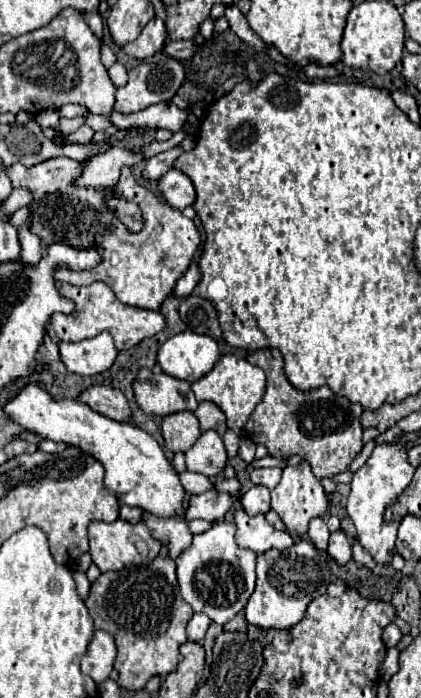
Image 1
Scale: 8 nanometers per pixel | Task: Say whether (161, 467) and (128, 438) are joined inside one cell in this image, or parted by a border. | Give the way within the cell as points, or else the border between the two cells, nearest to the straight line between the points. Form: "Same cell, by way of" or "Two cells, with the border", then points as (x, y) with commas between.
Same cell, by way of (162, 462)

